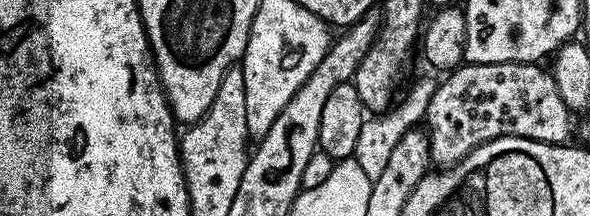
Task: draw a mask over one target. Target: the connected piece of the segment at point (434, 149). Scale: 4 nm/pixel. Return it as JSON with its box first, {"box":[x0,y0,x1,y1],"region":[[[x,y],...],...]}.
{"box":[426,62,572,168],"region":[[[503,62],[502,64],[461,64],[439,83],[430,100],[426,117],[426,133],[432,162],[447,168],[462,161],[469,152],[495,138],[529,138],[539,142],[564,144],[572,134],[572,118],[568,106],[558,96],[558,84],[543,65],[530,62]]]}

